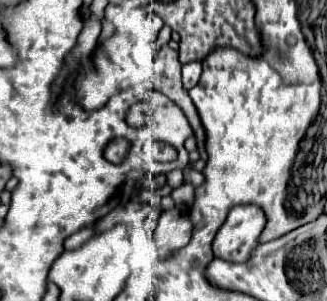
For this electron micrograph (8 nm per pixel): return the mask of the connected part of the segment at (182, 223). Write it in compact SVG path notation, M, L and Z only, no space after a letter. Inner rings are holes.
M167 210L159 218L159 228L157 228L157 252L161 260L173 258L177 250L189 244L191 240L191 230L193 222L189 218L187 210Z

